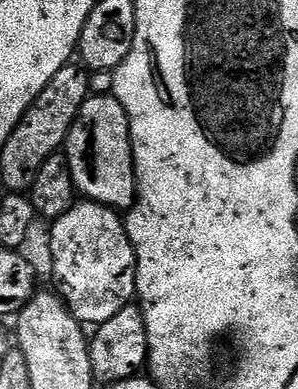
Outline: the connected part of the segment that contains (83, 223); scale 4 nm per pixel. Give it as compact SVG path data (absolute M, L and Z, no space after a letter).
M75 201L64 216L53 219L50 230L50 258L54 261L54 282L57 293L79 322L97 328L131 305L136 298L136 256L126 231L123 215L99 202Z

